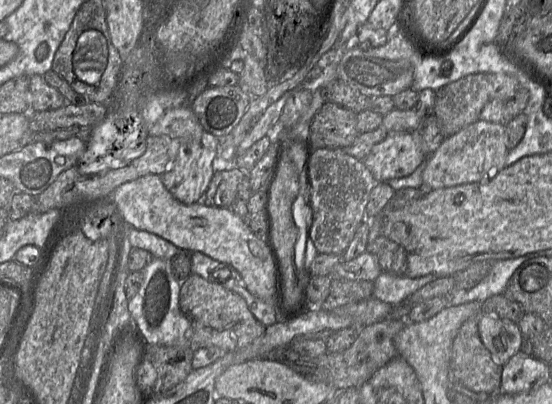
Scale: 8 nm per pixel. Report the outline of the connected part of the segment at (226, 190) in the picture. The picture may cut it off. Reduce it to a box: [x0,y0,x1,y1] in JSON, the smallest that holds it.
[201,167,248,208]

